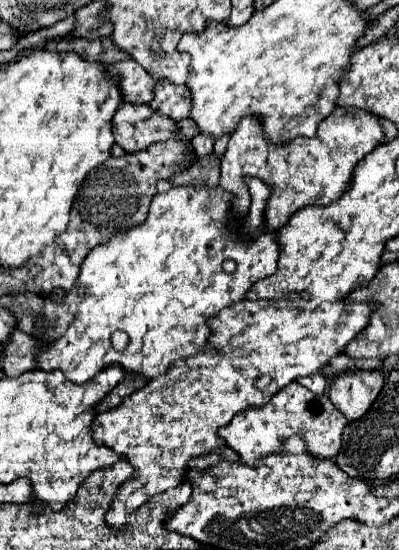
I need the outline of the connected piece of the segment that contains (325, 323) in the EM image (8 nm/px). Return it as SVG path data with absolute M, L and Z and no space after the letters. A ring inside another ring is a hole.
M241 300L213 316L207 322L211 324L211 344L187 358L179 374L159 376L127 396L117 408L95 416L91 440L115 450L133 466L133 474L121 484L105 522L117 530L125 524L127 508L135 511L147 498L179 486L191 458L223 444L217 436L221 426L253 404L267 404L275 392L299 376L321 372L369 324L369 316L371 304L345 300L313 312L299 312L287 300ZM261 374L271 376L271 384L263 390L265 398L259 398L255 388L255 378Z

